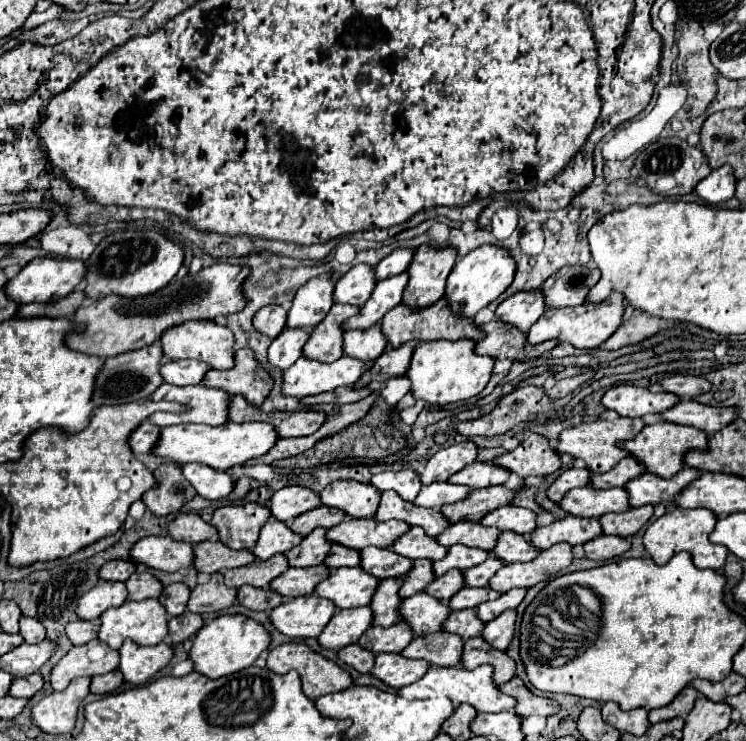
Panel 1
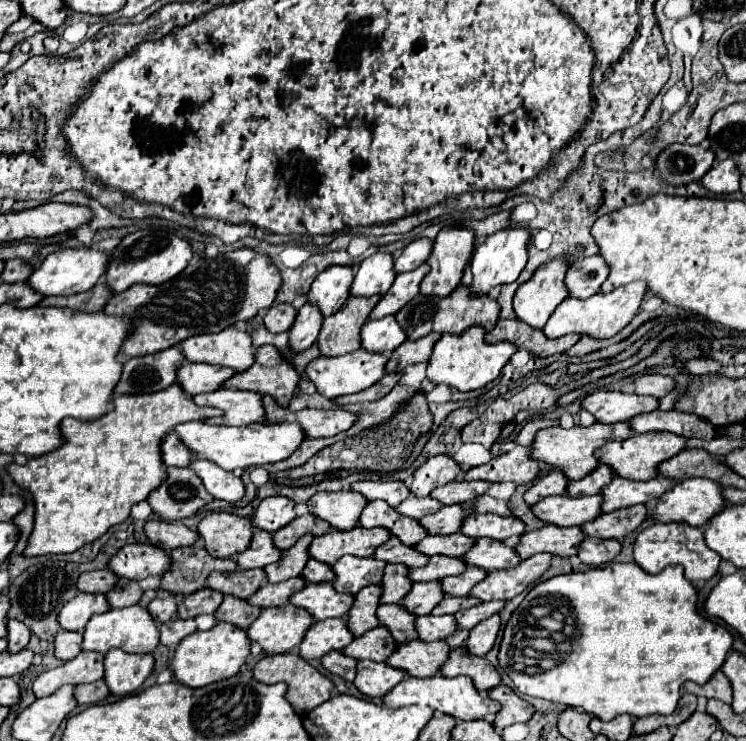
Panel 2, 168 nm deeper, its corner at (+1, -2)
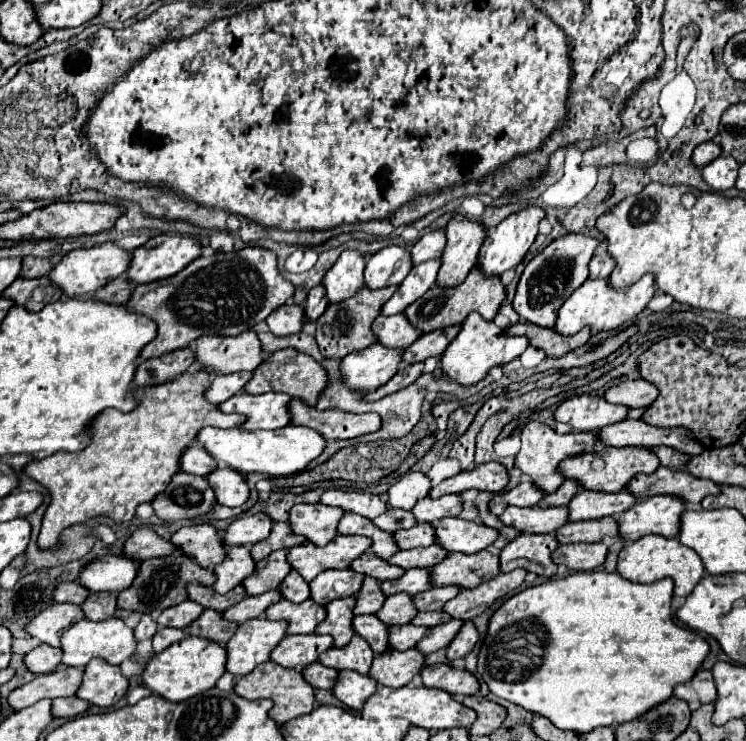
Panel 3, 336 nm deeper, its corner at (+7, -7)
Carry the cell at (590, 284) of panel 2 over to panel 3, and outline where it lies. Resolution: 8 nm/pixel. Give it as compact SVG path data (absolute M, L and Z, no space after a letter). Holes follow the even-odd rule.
M601 242L589 262L589 272L591 272L591 280L597 280L597 278L609 278L609 274L613 272L615 268L615 260L609 256L607 252L607 246L605 242Z

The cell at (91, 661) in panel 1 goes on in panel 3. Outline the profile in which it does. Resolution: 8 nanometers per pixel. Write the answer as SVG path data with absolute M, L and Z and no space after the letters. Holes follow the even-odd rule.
M63 668L63 670L55 670L43 676L37 676L35 680L15 688L7 702L13 710L23 710L27 706L33 706L35 702L43 700L43 698L65 698L65 696L75 696L77 686L81 684L81 670L79 668Z

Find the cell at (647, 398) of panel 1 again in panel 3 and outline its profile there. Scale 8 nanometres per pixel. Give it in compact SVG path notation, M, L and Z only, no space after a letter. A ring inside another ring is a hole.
M573 396L555 410L555 420L569 424L575 432L597 432L601 426L621 422L627 416L625 406L609 404L601 396Z

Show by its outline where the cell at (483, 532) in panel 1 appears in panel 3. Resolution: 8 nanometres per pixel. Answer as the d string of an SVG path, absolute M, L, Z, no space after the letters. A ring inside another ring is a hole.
M431 544L427 548L417 548L417 550L401 550L393 554L387 562L401 566L403 570L411 568L431 568L437 562L441 562L447 556L447 550L441 550L441 546Z

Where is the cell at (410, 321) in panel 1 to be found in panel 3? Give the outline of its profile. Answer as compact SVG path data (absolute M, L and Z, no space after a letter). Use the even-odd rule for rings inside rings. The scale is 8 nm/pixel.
M475 266L463 284L453 288L441 288L435 284L429 292L425 292L419 300L415 300L405 310L405 314L409 322L413 322L413 326L417 326L423 332L431 332L437 328L445 328L449 324L461 324L473 310L477 310L485 320L493 320L503 300L505 300L505 286L501 284L501 280L493 276L485 276L483 270Z

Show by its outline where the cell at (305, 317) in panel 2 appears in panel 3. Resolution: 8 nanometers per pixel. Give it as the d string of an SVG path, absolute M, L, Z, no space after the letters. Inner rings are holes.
M317 284L315 288L311 288L309 296L307 296L307 304L305 304L305 316L307 322L315 322L327 308L327 296L325 296L325 286Z

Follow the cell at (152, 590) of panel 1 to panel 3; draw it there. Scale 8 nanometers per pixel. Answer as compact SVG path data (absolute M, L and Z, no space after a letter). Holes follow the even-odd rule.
M109 592L89 594L87 600L81 604L81 610L87 620L93 620L93 622L107 620L117 610L117 594L109 594Z

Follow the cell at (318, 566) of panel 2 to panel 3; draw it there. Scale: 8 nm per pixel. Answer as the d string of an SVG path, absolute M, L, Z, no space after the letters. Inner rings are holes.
M291 570L291 572L283 578L283 582L279 584L277 590L279 590L279 594L281 594L285 600L295 602L295 604L309 598L309 584L305 584L305 580L303 580L295 570Z

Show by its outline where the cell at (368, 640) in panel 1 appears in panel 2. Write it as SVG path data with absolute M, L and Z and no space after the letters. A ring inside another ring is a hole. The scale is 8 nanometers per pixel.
M379 625L365 635L357 637L343 649L345 655L353 659L371 659L371 661L387 661L387 657L397 649L397 643L391 631L385 625Z

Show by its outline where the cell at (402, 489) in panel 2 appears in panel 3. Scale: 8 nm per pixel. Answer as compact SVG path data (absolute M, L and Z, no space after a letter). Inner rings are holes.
M327 490L321 500L325 506L337 506L343 512L353 512L363 518L377 518L387 510L385 500L377 494L367 492L343 492L343 490Z

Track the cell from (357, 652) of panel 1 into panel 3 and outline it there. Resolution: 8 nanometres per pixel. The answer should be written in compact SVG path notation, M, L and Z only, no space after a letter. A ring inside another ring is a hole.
M313 662L307 668L303 668L301 674L313 688L321 688L321 690L331 690L333 682L337 678L337 670L329 670L329 668L321 666L319 662Z

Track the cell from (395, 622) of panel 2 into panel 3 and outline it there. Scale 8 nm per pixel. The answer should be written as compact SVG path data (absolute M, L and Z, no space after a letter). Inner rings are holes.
M355 616L353 618L353 630L359 634L363 640L369 642L373 652L385 652L387 642L385 642L385 630L387 626L377 620L377 616Z

